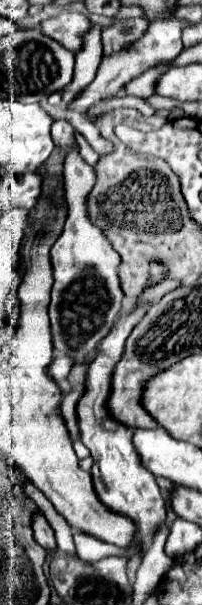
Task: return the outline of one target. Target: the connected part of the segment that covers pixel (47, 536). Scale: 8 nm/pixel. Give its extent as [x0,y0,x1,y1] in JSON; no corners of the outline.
[31,512,55,550]

